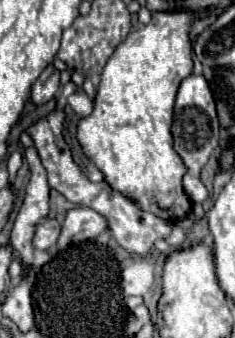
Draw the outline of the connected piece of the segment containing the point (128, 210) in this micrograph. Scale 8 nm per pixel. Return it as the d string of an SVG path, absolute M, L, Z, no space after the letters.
M52 111L46 117L34 121L26 133L34 139L34 147L40 155L40 161L48 173L48 185L52 189L56 189L58 193L62 193L68 201L80 205L80 207L90 207L98 213L102 213L108 219L108 227L112 237L116 239L116 243L120 247L124 247L130 253L136 255L146 255L150 251L150 247L154 245L156 239L164 239L170 235L172 225L170 221L164 221L160 217L156 217L154 213L142 211L140 207L136 207L136 203L132 203L128 197L124 197L120 191L112 189L108 183L92 183L86 173L82 171L80 165L74 163L72 159L72 151L68 147L68 143L64 141L62 135L62 123L64 123L66 113L64 111Z

